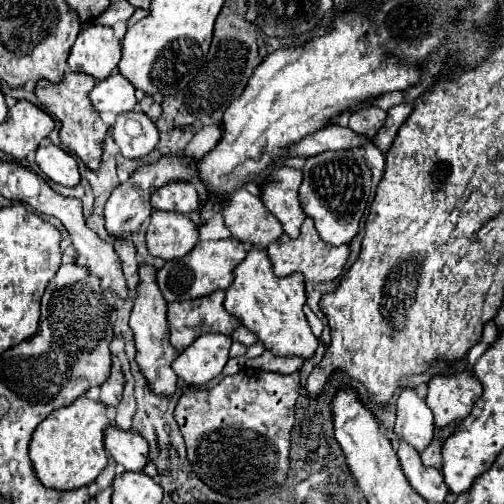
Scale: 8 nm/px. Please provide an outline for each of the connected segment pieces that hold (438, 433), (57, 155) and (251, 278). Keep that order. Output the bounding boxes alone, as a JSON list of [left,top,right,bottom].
[[421,425,455,469],[35,143,79,187],[225,249,317,359]]

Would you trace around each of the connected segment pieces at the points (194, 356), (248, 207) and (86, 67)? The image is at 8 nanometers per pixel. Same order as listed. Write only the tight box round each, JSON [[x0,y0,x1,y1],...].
[[173,333,231,385],[223,189,283,247],[67,25,121,81]]

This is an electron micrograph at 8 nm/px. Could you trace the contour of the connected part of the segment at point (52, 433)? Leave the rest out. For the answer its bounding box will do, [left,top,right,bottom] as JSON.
[29,395,109,491]

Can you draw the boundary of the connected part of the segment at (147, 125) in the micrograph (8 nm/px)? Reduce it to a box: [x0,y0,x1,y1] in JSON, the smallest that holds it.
[111,111,159,159]

